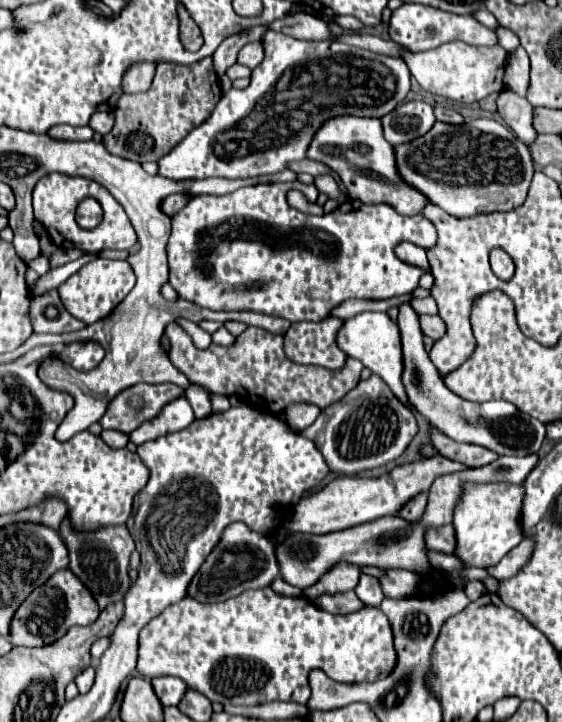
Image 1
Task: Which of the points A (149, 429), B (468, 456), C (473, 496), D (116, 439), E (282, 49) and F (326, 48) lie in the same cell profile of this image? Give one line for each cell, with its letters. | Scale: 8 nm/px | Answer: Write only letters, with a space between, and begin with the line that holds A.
A
B
C
D
E F

